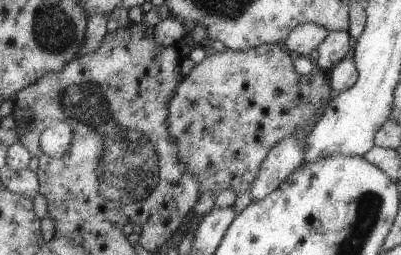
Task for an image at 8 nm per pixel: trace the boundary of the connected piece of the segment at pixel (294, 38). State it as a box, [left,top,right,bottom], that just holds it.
[283,24,329,56]

